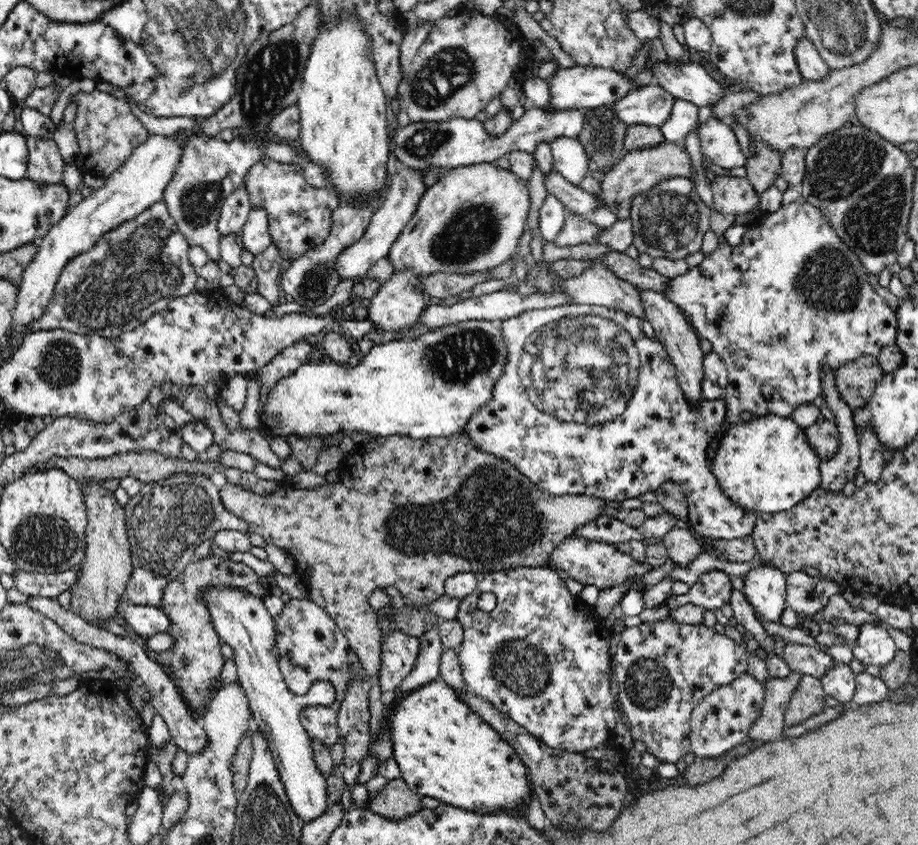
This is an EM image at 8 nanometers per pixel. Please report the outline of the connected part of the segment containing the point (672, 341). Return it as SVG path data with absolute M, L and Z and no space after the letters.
M639 290L640 299L645 309L645 320L650 322L656 331L655 340L660 342L668 353L669 359L675 366L675 373L683 391L683 397L688 403L698 403L704 400L702 396L702 380L706 377L703 371L703 358L700 347L700 337L687 321L680 309L664 297L658 290Z

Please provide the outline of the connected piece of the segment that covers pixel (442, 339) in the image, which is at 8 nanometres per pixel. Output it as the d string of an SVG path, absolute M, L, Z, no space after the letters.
M464 321L457 322L454 324L449 324L440 329L434 329L428 334L422 334L422 336L418 336L418 338L414 340L394 340L388 342L388 344L380 344L373 347L370 352L364 354L363 359L355 366L355 367L344 367L344 364L336 364L329 357L324 358L324 360L320 360L320 362L304 362L304 366L300 366L292 376L288 376L288 378L282 378L272 390L270 390L270 394L268 394L268 401L260 407L259 415L260 415L260 426L259 428L264 429L266 432L266 436L272 438L274 436L280 436L282 438L286 438L288 435L296 435L296 437L304 437L304 439L315 437L317 434L328 434L328 436L342 434L346 432L346 434L350 434L350 432L368 432L371 436L392 436L392 435L404 435L414 439L424 439L424 438L448 438L448 436L454 436L454 434L462 434L464 431L464 426L466 426L466 422L472 419L473 415L476 415L488 402L492 401L492 392L494 392L494 384L496 384L496 380L502 376L502 372L504 372L504 366L508 364L508 350L505 346L504 334L502 333L502 321Z

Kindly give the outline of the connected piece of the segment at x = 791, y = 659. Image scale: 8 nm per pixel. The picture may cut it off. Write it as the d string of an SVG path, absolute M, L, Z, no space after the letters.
M785 644L783 659L791 672L810 675L821 679L830 668L836 666L832 656L816 647L801 644Z

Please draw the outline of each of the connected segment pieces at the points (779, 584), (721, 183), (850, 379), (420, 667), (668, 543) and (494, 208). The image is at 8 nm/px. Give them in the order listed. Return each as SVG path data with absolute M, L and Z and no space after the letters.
M763 562L743 576L743 593L766 620L778 622L787 606L786 577L774 565Z
M716 175L709 185L713 192L713 209L727 214L758 211L760 194L746 177Z
M877 357L852 360L835 371L835 385L842 401L853 410L868 406L885 372Z
M437 626L426 630L418 637L420 643L420 654L412 668L412 672L404 678L398 688L394 691L395 696L390 705L400 698L404 693L420 688L420 685L436 681L439 677L439 666L441 654L444 651Z
M684 525L674 526L662 539L664 547L667 549L667 556L679 568L687 568L698 558L698 555L704 552L704 547Z
M478 163L468 166L460 166L452 169L446 169L442 177L429 186L424 191L422 198L419 200L418 206L412 215L412 218L408 221L408 224L404 226L402 232L398 235L398 238L394 241L394 244L390 247L387 257L392 263L392 267L396 271L415 271L418 275L432 275L435 273L443 272L446 274L472 274L475 272L482 272L490 269L494 269L506 262L511 258L512 254L516 252L518 240L524 230L524 224L528 220L528 211L530 206L530 195L527 187L526 179L518 178L511 170L507 171L501 169L497 164L493 163Z

